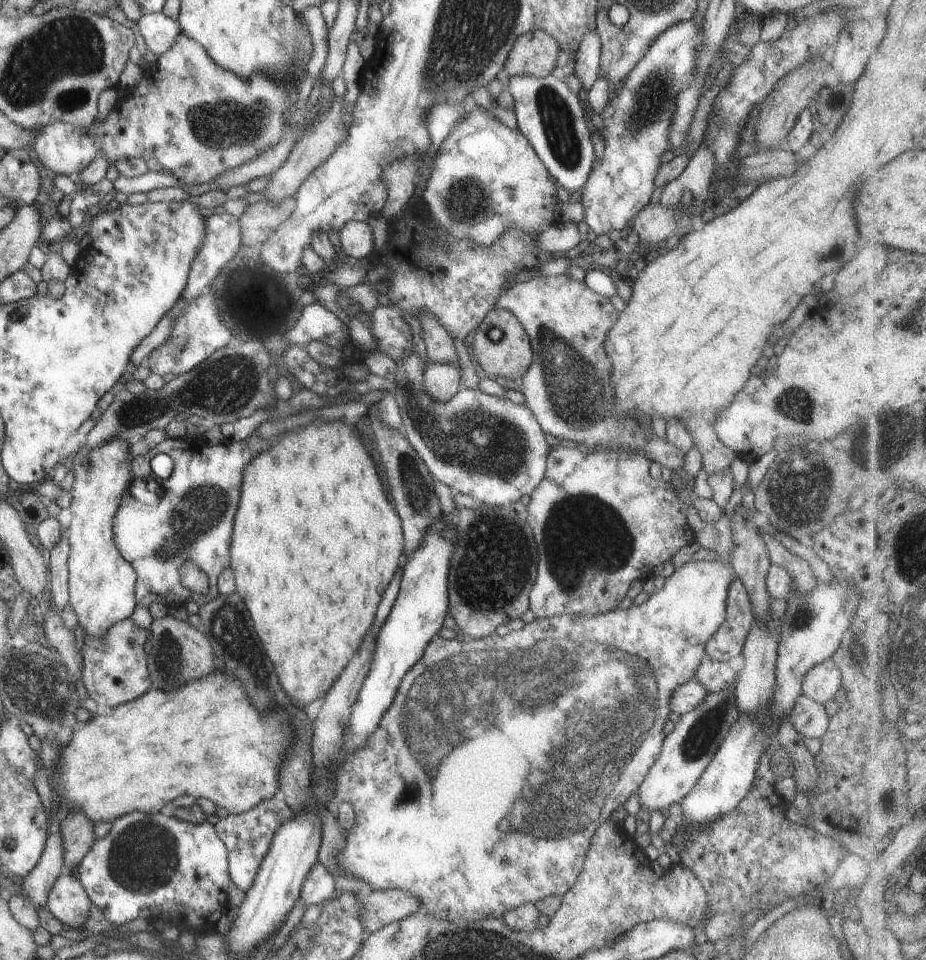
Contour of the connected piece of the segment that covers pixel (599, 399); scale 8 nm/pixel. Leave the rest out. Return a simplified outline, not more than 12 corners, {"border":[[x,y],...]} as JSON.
{"border":[[569,274],[526,278],[493,308],[530,338],[524,405],[544,434],[679,449],[614,414],[604,350],[618,311]]}

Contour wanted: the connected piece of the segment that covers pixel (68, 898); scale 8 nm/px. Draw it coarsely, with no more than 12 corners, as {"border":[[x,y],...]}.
{"border":[[68,872],[45,907],[66,927],[83,926],[91,905]]}

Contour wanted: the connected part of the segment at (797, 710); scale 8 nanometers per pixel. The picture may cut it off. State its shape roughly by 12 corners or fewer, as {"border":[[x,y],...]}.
{"border":[[801,694],[788,721],[804,738],[821,738],[823,705]]}

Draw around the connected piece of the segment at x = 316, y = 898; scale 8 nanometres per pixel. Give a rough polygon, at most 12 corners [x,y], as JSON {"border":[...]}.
{"border":[[318,860],[300,886],[305,906],[323,902],[334,880]]}

